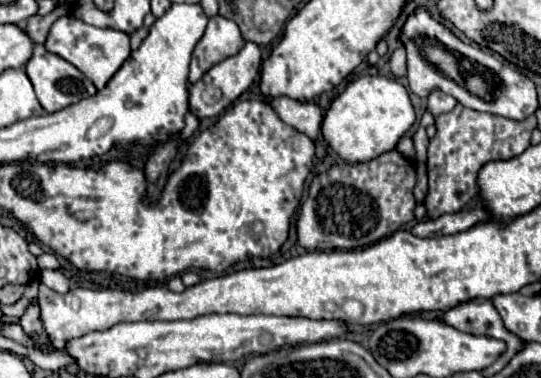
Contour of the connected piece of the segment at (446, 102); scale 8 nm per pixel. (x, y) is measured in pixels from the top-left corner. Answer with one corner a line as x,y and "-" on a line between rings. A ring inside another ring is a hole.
434,90
430,96
428,96
428,110
434,114
434,116
440,116
444,112
450,112
452,108
456,106
456,100
440,90

